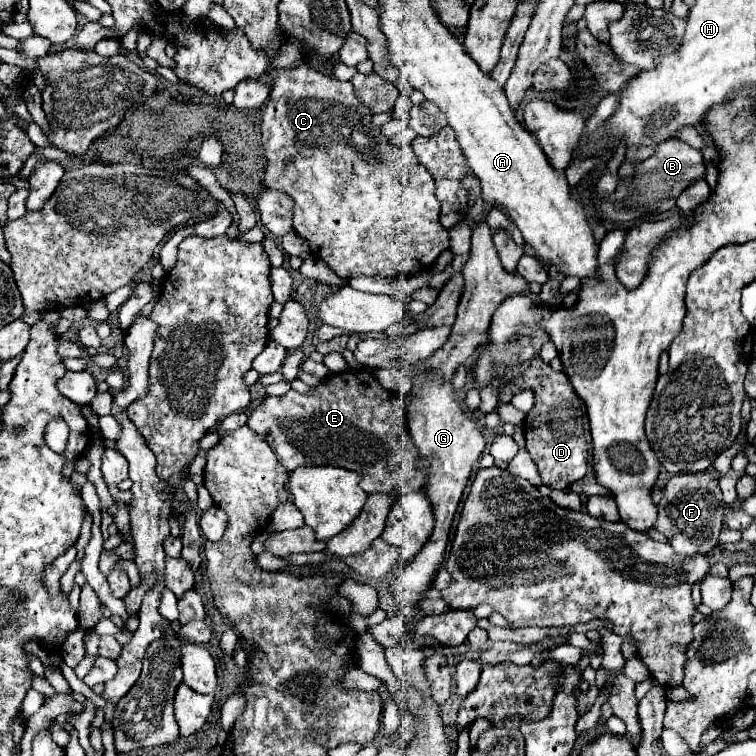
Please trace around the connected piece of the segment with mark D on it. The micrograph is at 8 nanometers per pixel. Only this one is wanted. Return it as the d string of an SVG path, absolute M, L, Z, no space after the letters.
M540 357L532 359L528 369L506 383L506 389L502 393L504 401L508 401L516 391L520 389L532 389L536 395L534 407L538 409L534 425L534 407L524 419L524 437L526 437L526 449L532 455L538 473L542 477L542 483L552 489L566 489L568 485L582 481L582 477L588 471L588 447L584 439L584 405L580 397L574 393L566 373L556 373L548 363L544 363Z

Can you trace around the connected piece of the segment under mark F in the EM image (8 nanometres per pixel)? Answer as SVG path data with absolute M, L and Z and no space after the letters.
M710 467L706 473L678 473L668 479L658 503L658 519L654 527L666 535L678 555L706 555L716 547L724 515L722 489L718 487L720 477L722 475Z

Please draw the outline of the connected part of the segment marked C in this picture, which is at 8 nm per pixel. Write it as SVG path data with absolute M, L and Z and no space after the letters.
M302 63L300 67L294 67L294 69L272 67L268 73L272 77L272 91L270 91L270 99L268 99L264 117L262 117L262 145L266 149L266 161L268 161L264 185L270 189L276 189L276 191L284 191L286 195L290 195L294 199L294 231L308 241L312 255L322 259L342 279L354 279L354 277L362 277L362 275L384 275L384 277L392 277L392 279L408 279L412 275L428 271L430 265L436 261L436 257L448 249L448 231L438 221L440 203L434 195L432 175L420 163L416 163L412 159L412 155L410 155L410 159L398 159L400 153L412 153L412 151L410 149L406 149L406 151L394 149L390 145L390 141L386 137L382 137L380 127L370 125L372 113L368 111L366 105L362 105L356 99L352 83L338 81L332 75L324 75L316 69L312 69L308 63Z

